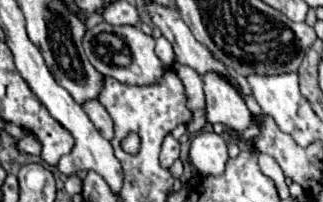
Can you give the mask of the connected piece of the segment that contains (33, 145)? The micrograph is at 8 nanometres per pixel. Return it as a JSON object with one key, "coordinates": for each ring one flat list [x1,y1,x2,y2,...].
{"coordinates":[[26,134,26,136,20,140,18,148,20,148,22,152,40,152,40,150,42,150,42,144,38,142,38,138,36,138,34,134]]}

